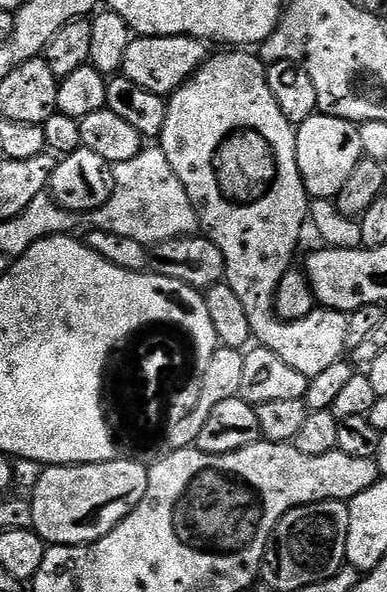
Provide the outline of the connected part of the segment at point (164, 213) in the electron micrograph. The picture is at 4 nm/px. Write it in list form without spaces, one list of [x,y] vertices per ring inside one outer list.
[[[144,147],[133,159],[114,165],[111,174],[115,186],[111,197],[89,217],[94,228],[125,235],[125,239],[137,239],[137,243],[148,247],[200,232],[199,212],[193,207],[181,179],[177,179],[173,167],[169,167],[162,148],[154,148]]]

